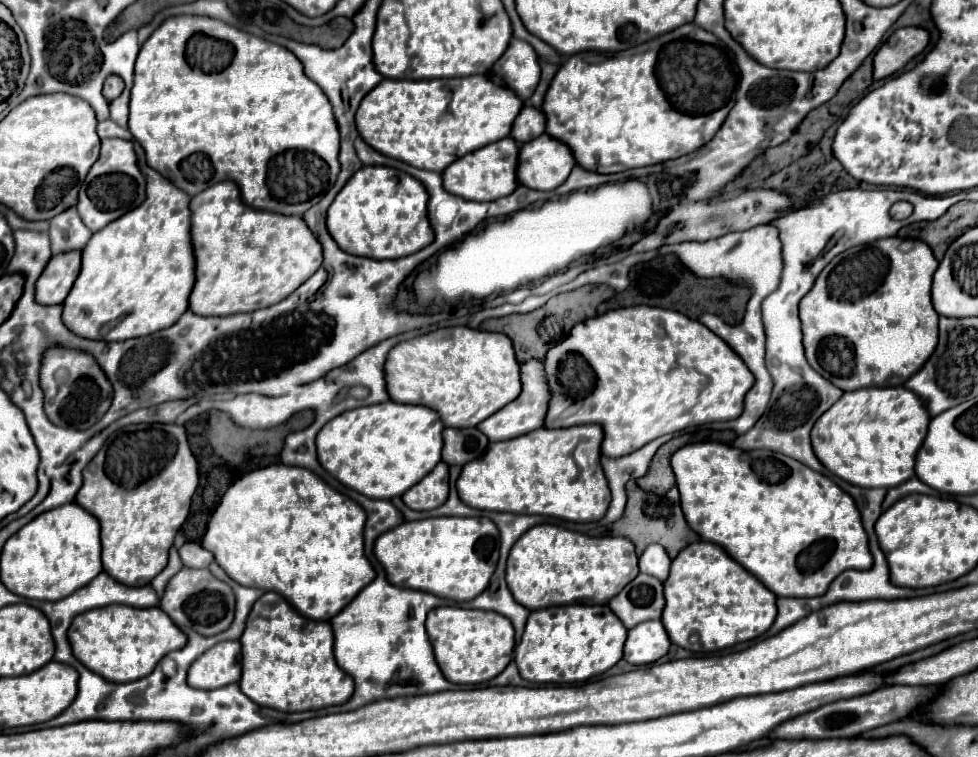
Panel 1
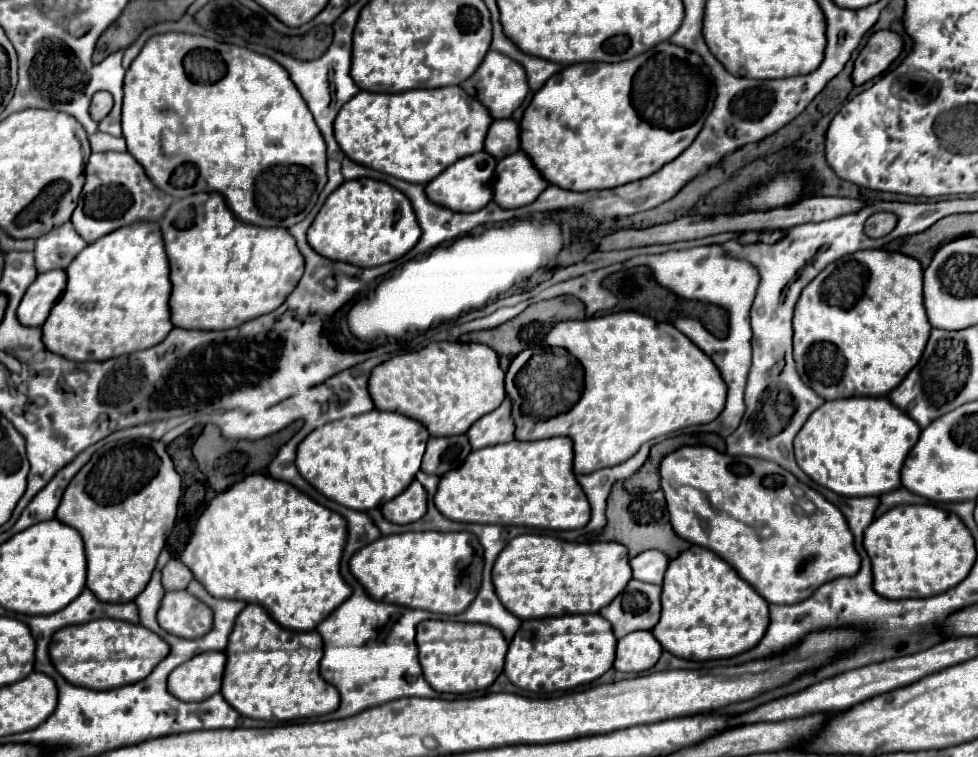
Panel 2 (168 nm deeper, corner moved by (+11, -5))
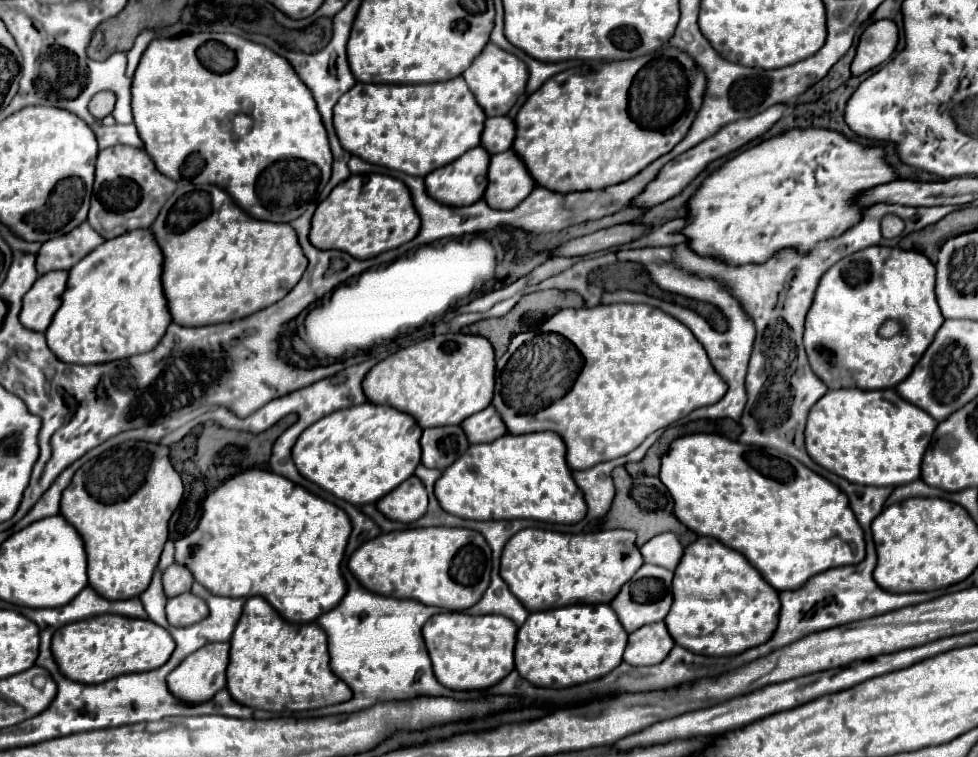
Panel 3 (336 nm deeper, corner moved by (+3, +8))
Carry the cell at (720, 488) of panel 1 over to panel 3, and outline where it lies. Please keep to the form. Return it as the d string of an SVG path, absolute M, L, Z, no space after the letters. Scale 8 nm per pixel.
M692 434L692 436L684 436L684 438L676 438L668 450L668 454L662 458L662 470L660 470L660 480L664 482L664 486L670 490L672 498L674 498L674 514L676 518L686 524L690 530L698 532L700 536L714 536L720 538L720 542L724 542L726 546L738 550L764 578L766 582L770 582L770 586L774 586L776 590L792 590L798 588L802 584L806 584L814 574L820 574L824 570L836 568L836 566L846 566L846 564L858 564L864 560L866 550L864 550L864 534L860 524L856 522L856 516L848 504L846 494L834 486L832 482L828 482L826 478L818 476L816 472L808 470L806 466L802 466L798 460L788 458L788 456L776 456L770 450L764 448L756 448L756 446L746 446L740 442L732 442L720 434Z

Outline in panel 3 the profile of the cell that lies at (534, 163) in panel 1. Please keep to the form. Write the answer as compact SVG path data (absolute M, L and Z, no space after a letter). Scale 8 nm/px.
M512 148L490 158L488 188L484 194L490 206L500 210L514 208L534 190L534 186L536 180L530 176L526 164Z

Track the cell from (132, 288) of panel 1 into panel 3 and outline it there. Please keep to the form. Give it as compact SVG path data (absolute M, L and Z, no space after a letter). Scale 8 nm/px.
M150 228L130 230L102 242L102 246L94 248L82 262L70 268L68 274L70 278L62 294L62 306L56 310L52 324L46 330L48 346L62 362L98 364L128 358L152 350L166 334L172 316L162 290L162 250Z

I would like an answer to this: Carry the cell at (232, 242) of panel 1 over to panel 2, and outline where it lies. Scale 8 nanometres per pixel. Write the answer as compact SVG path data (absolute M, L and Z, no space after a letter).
M198 193L174 201L160 221L160 231L170 261L170 319L182 329L232 329L242 323L278 309L294 291L302 273L304 257L294 237L282 227L254 227L242 223L226 207L218 193Z

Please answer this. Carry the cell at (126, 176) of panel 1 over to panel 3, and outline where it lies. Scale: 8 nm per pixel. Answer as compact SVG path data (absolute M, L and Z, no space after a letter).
M122 144L114 148L104 148L100 150L96 162L96 180L94 180L88 222L104 238L114 238L118 234L136 228L148 228L156 220L158 212L166 204L166 198L170 198L174 190L176 182L166 178L154 166L152 158L146 154L144 148L122 146Z

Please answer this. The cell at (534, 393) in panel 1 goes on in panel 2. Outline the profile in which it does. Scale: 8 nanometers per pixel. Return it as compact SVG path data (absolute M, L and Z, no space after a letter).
M502 403L496 411L484 415L466 431L470 445L476 449L498 445L498 443L508 443L514 439L514 421L510 419L510 403Z

